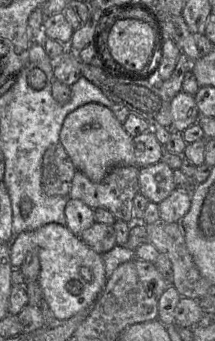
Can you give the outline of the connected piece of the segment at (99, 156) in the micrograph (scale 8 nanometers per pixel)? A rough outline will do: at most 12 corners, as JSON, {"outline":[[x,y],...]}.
{"outline":[[86,103],[60,143],[77,171],[100,182],[135,165],[134,142],[113,112]]}

